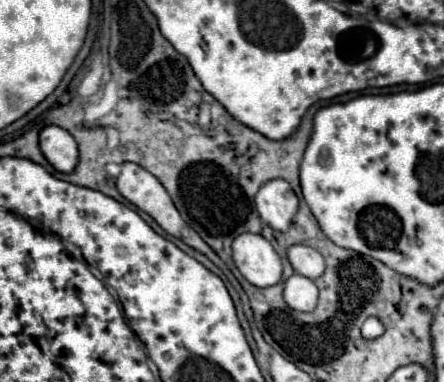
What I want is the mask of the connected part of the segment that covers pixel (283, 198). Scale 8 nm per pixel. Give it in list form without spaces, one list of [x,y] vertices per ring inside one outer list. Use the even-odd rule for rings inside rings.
[[[270,180],[258,190],[256,208],[274,230],[286,230],[298,210],[298,198],[286,180]]]

